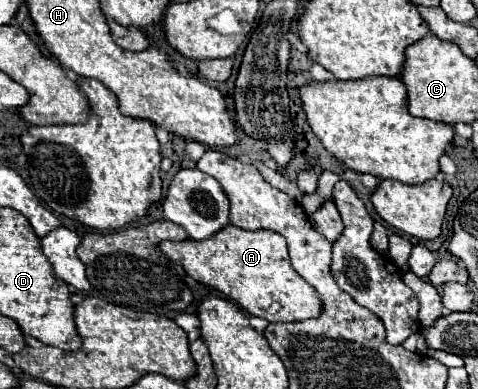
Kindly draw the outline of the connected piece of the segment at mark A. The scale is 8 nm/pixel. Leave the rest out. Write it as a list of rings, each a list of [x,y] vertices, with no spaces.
[[[229,225],[217,231],[217,235],[201,241],[161,241],[159,249],[171,261],[181,263],[195,281],[221,291],[239,303],[249,315],[265,317],[269,321],[303,321],[317,317],[321,311],[321,299],[315,289],[295,273],[287,255],[285,239],[275,231],[247,231]]]

